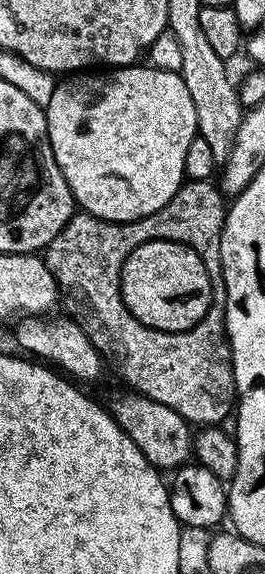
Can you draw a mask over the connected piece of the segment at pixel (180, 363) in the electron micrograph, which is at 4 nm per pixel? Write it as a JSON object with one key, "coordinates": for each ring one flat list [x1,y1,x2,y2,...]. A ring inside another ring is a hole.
{"coordinates":[[191,179,183,182,179,187,178,192,172,197,172,201,168,201,168,205,164,205,164,209,160,209,156,213,152,213,148,217,143,219,137,219,131,223,109,223,107,219,97,219,95,215,87,215,85,213,76,213,68,221,68,225,64,229,60,229,60,233,56,233,54,240,44,248,44,258,46,261,46,268,52,273,52,277,56,280,63,278,62,271,70,270,74,271,74,280,70,284,63,286,60,291,60,303,64,308,66,307,90,307,85,317,82,317,83,324,90,328,86,330,86,336,95,349,99,351,99,354,105,358,109,357,116,361,119,369,122,371,122,375,127,383,125,383,131,390,137,391,139,394,149,397,154,401,159,401,162,405,168,405,170,409,174,409,176,413,180,413,186,421,192,425,203,426,215,426,224,423,224,419,233,412,236,405,237,391,235,389,235,377,234,377,234,365,231,361,230,341,226,337,226,282,222,276,222,258,220,257,220,241,222,240,222,230,226,224,226,213,228,210,227,200,224,198,221,190,216,189,215,184,210,181,196,181],[150,241,168,241,183,243,187,247,193,250,201,258,201,263,205,266,205,272,208,273,209,280,211,282,211,300,208,304,208,309,205,310,204,317,201,317,200,321,196,325,189,326,184,332,165,332,156,326,149,326,140,324,129,313,123,298,121,296,121,269,128,257,131,256,137,248,145,247]]}

